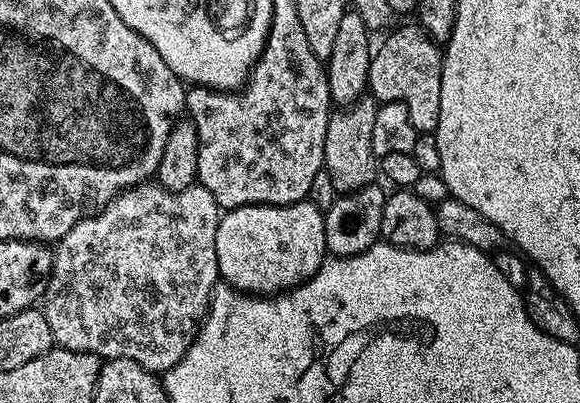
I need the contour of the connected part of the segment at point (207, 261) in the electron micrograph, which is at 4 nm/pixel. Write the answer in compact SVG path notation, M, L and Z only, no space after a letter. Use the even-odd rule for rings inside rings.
M141 184L121 192L107 206L89 213L81 222L74 224L74 228L70 228L70 232L66 232L66 236L55 243L50 280L42 299L42 312L46 316L46 324L50 324L53 343L61 350L97 354L102 360L129 358L157 376L163 375L165 370L172 370L174 364L183 360L190 344L196 339L212 302L212 292L221 281L218 252L214 248L214 236L218 232L221 213L222 207L214 200L214 196L210 196L205 186L195 184L184 191L168 191L159 184Z

